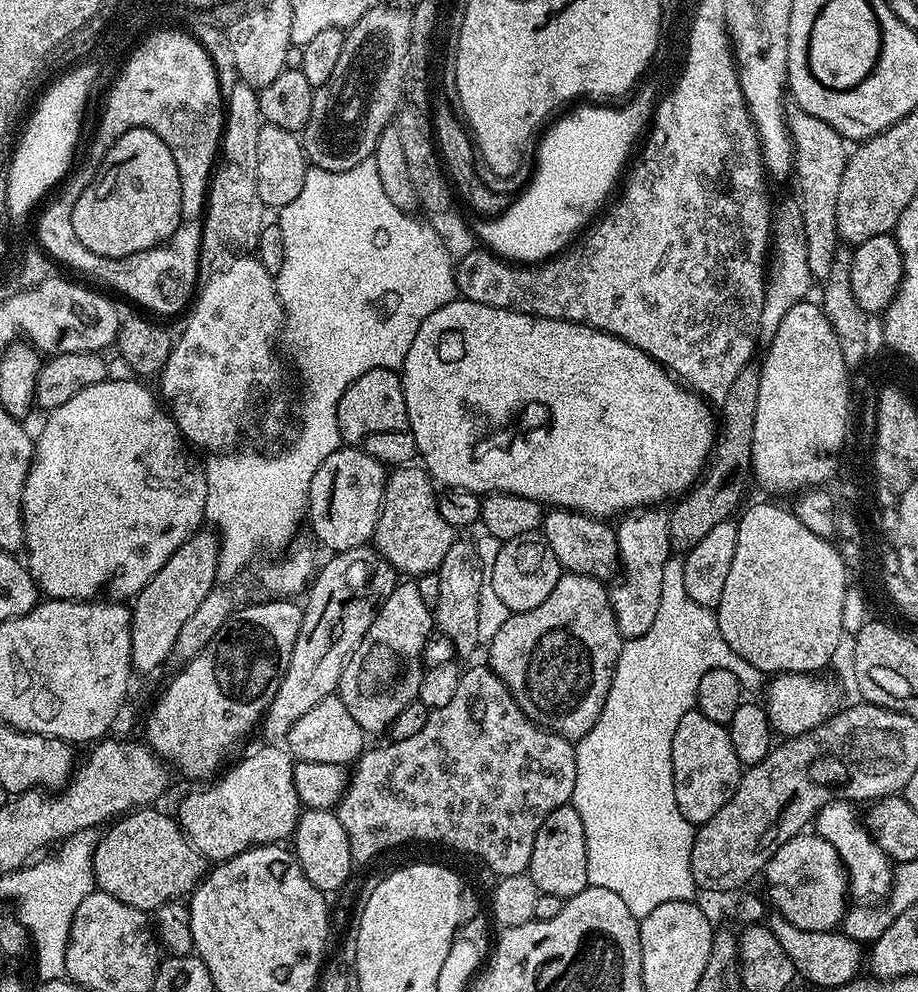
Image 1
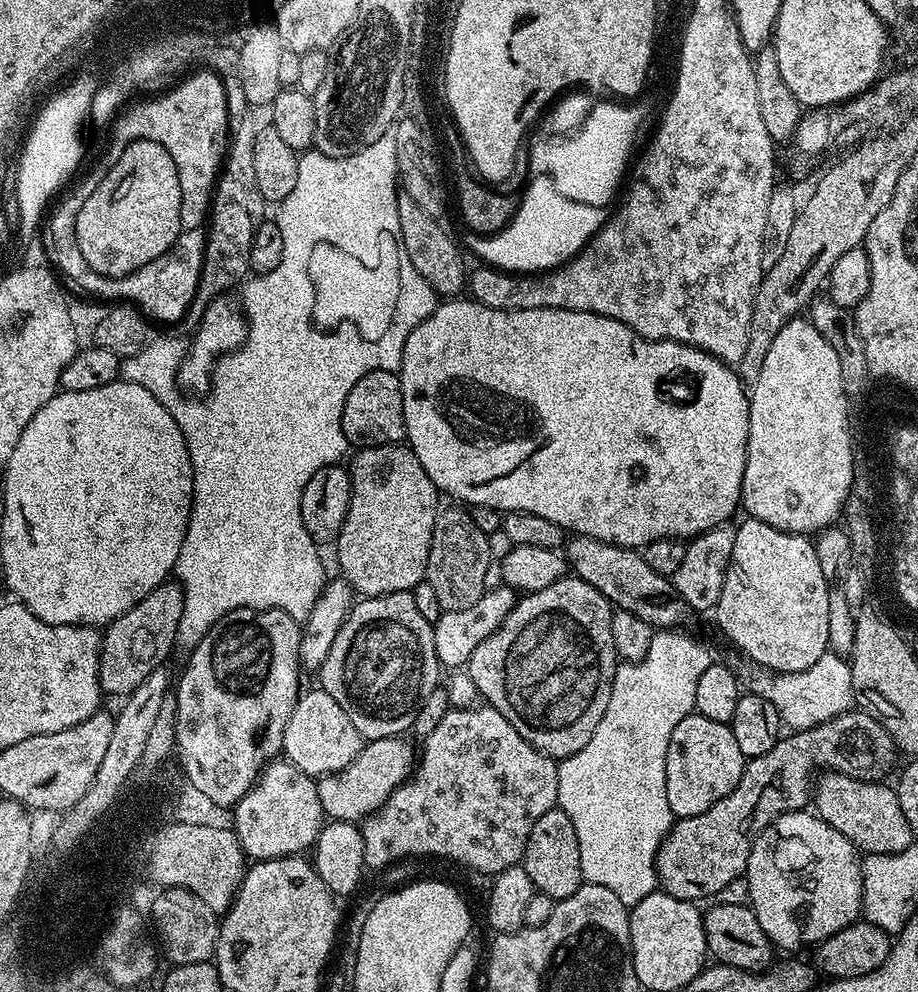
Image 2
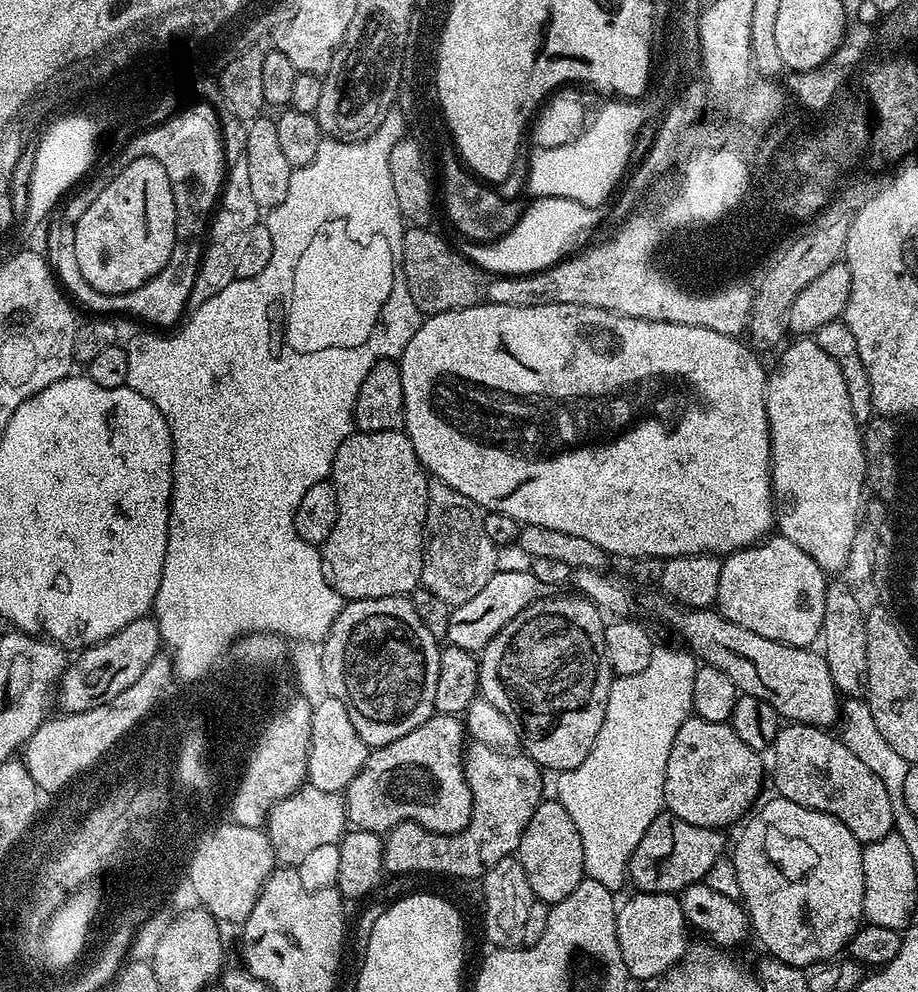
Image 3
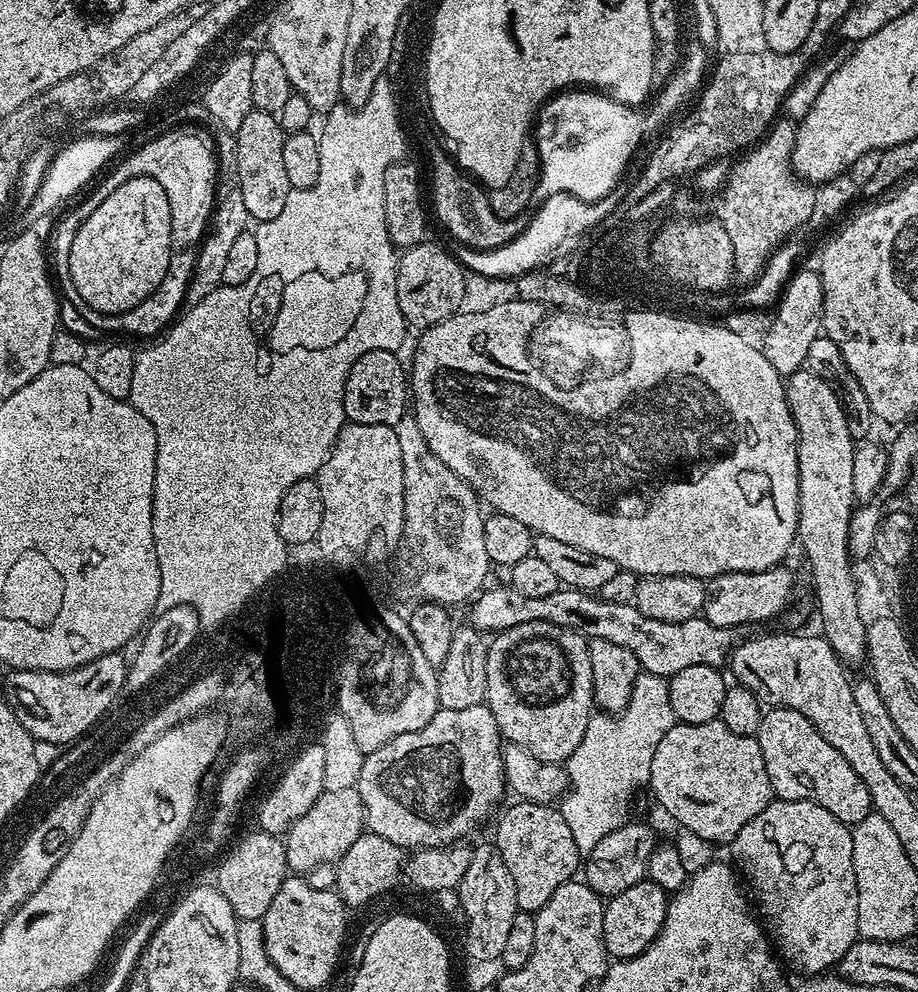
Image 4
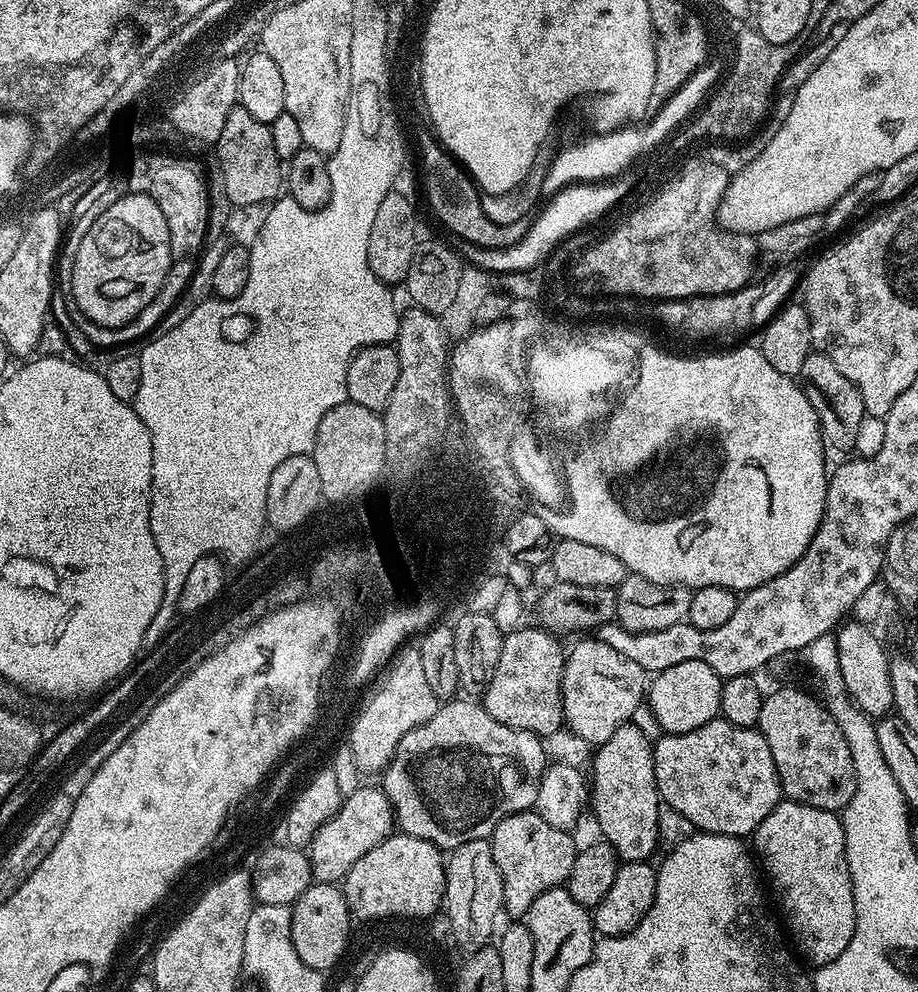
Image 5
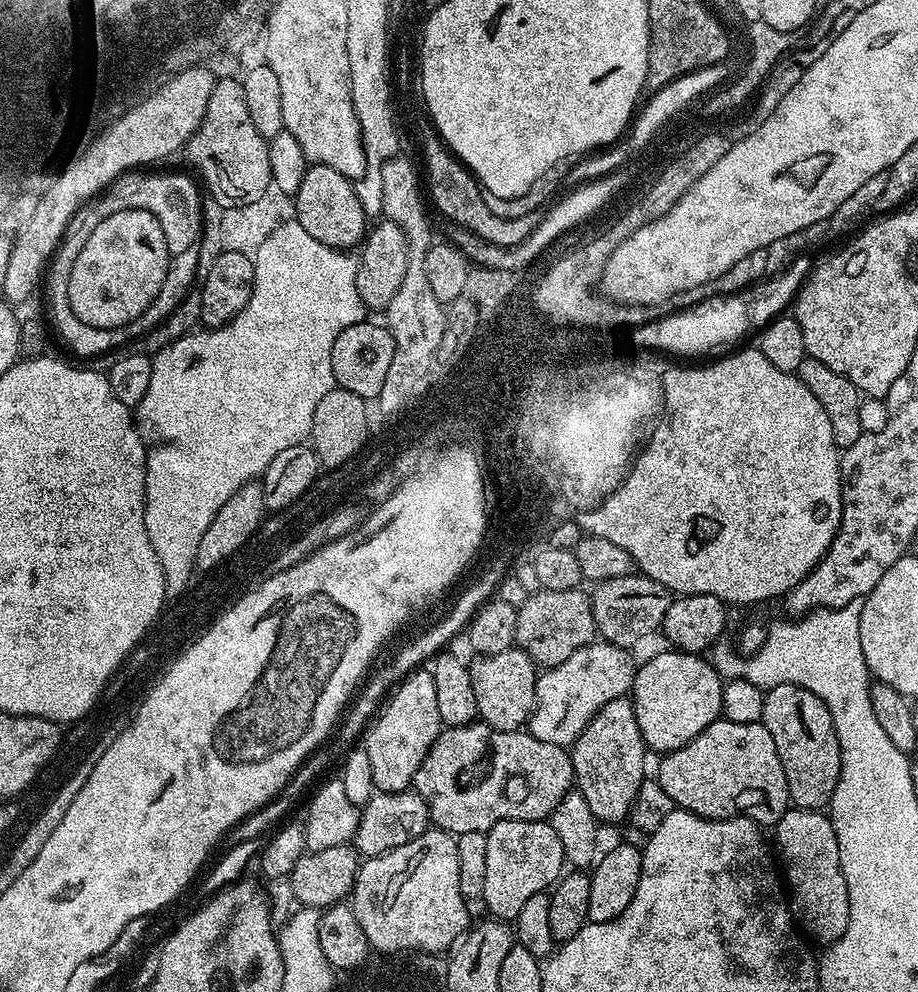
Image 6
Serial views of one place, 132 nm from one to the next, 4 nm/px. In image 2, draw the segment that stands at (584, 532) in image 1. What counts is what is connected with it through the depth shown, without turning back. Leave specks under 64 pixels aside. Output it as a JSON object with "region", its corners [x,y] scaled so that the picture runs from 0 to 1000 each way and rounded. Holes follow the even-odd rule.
{"region":[[[624,539],[615,547],[612,559],[618,565],[618,572],[647,595],[651,595],[674,616],[691,619],[691,623],[699,623],[711,635],[736,635],[748,621],[752,614],[746,605],[742,605],[736,592],[729,582],[712,579],[708,571],[704,571],[700,559],[692,552],[679,552],[664,546],[656,546],[651,542]]]}

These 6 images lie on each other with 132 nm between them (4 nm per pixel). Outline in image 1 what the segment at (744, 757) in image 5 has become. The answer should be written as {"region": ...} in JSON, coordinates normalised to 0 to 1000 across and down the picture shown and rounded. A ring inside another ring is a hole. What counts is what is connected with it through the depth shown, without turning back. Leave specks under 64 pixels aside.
{"region":[[[760,717],[743,720],[743,728],[739,728],[739,736],[734,736],[732,749],[732,779],[734,780],[734,805],[739,808],[739,817],[743,817],[743,825],[751,827],[755,833],[768,831],[800,800],[808,781],[808,771],[804,760],[800,760],[800,752],[795,752],[795,740],[790,731],[773,728],[769,720]]]}

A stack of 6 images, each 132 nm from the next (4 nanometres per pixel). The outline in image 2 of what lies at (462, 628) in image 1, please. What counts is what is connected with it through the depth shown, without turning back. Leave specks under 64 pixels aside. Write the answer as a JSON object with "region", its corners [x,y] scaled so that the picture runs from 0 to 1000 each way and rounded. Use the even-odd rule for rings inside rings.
{"region":[[[485,511],[473,526],[464,580],[464,587],[473,591],[473,599],[477,599],[477,607],[485,617],[508,615],[508,611],[516,611],[525,603],[533,588],[532,569],[537,568],[531,538],[516,530],[513,519],[504,511],[492,511],[497,512]]]}

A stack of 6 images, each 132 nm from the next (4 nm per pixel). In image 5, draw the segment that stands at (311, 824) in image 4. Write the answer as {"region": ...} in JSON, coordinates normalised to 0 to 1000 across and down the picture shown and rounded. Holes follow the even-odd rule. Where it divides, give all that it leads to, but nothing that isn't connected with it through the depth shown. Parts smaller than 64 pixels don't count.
{"region":[[[393,792],[376,802],[370,809],[368,821],[359,825],[342,841],[342,845],[333,856],[336,868],[340,874],[340,885],[345,891],[369,892],[375,882],[407,853],[412,853],[422,843],[428,842],[431,831],[431,821],[427,818],[427,810],[422,800],[413,793],[401,794]]]}

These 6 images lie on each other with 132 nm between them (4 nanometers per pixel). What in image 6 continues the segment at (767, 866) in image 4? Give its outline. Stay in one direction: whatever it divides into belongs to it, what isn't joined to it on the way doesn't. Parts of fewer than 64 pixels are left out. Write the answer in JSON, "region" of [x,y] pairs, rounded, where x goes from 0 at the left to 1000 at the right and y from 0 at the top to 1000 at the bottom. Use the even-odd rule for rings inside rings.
{"region":[[[863,813],[843,832],[843,839],[844,854],[861,896],[862,914],[869,920],[870,934],[881,945],[885,943],[887,947],[894,948],[894,953],[908,951],[922,935],[926,913],[922,885],[917,881],[917,869],[913,865],[913,845],[908,841],[905,826],[897,818]]]}

